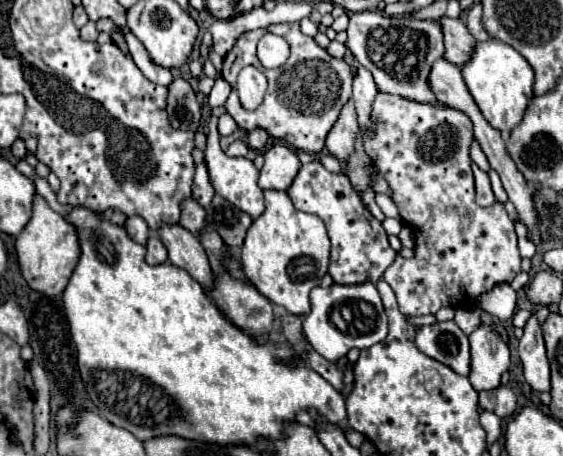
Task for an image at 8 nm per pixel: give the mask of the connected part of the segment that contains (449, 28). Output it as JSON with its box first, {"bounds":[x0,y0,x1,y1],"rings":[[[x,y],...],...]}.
{"bounds":[436,16,476,68],"rings":[[[442,16],[436,20],[442,26],[444,34],[444,58],[448,62],[454,62],[454,66],[462,68],[466,66],[466,58],[470,58],[470,50],[474,50],[476,38],[468,30],[466,22],[462,18],[448,18]]]}

